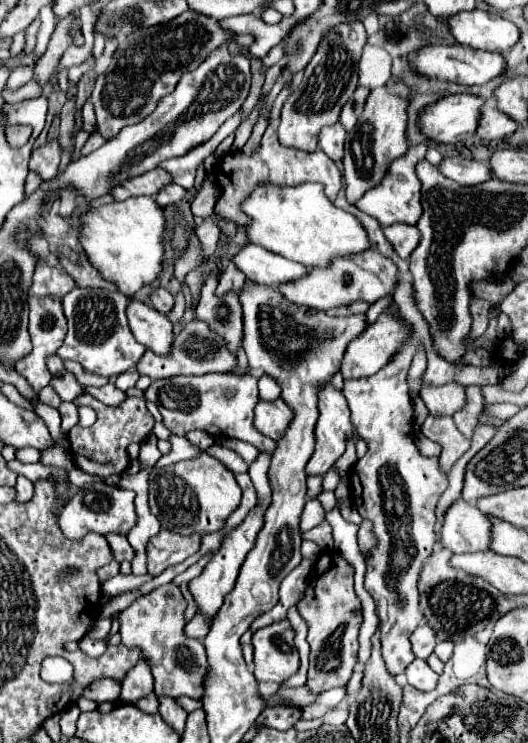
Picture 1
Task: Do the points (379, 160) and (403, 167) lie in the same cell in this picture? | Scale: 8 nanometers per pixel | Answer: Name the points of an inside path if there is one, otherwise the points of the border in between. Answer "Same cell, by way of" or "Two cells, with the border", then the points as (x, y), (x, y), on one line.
Two cells, with the border (355, 205), (368, 190), (380, 185), (391, 163), (396, 161), (396, 158), (404, 157), (404, 154), (407, 154), (409, 144)

